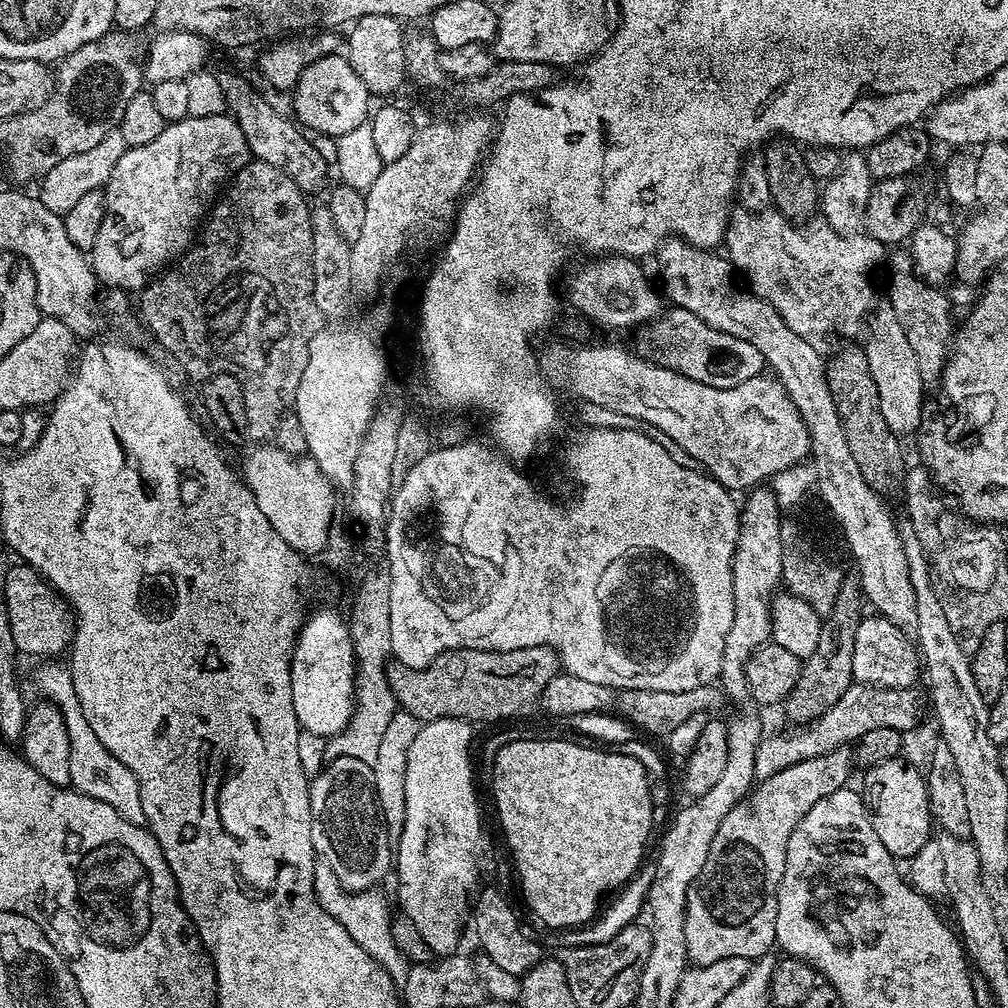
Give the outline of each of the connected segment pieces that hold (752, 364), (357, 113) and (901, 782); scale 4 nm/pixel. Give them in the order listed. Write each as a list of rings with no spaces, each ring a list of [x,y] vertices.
[[[675,306],[669,309],[669,312],[667,309],[643,329],[644,340],[652,347],[650,356],[655,363],[686,378],[694,378],[694,382],[715,388],[729,388],[738,386],[738,382],[750,382],[750,378],[765,371],[764,359],[754,342],[746,342],[746,338],[738,338],[734,334],[722,334],[722,330],[706,326],[706,322],[702,322],[698,314],[690,314],[690,310]]]
[[[336,52],[328,54],[324,56],[324,68],[312,68],[312,88],[308,88],[308,106],[312,116],[304,116],[299,123],[305,129],[318,130],[329,138],[335,138],[367,123],[372,110],[370,102],[371,93],[368,93],[347,57]]]
[[[903,758],[882,761],[869,767],[863,774],[864,809],[868,812],[870,826],[882,841],[882,846],[897,861],[907,861],[908,857],[918,854],[928,840],[933,839],[934,817],[928,801],[928,781],[925,773],[920,772]]]

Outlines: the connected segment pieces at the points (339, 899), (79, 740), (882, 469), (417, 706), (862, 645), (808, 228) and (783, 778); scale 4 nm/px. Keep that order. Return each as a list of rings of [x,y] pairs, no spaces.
[[[317,859],[314,866],[314,894],[322,910],[326,910],[330,918],[338,918],[346,934],[350,934],[350,938],[354,938],[354,942],[358,942],[358,946],[362,946],[362,950],[366,950],[366,954],[374,958],[374,962],[382,965],[392,980],[403,982],[407,978],[410,962],[401,954],[394,942],[392,937],[394,912],[393,909],[388,909],[388,900],[380,890],[347,892],[345,888],[341,888],[340,879],[334,874],[334,870],[330,870],[330,866],[326,866],[324,860]]]
[[[44,662],[36,672],[36,688],[41,692],[45,701],[56,705],[56,709],[62,714],[62,722],[66,724],[66,734],[70,734],[70,778],[71,787],[77,792],[86,794],[90,798],[98,798],[98,802],[106,802],[106,806],[114,806],[126,822],[144,824],[142,814],[142,798],[138,778],[94,734],[90,722],[86,722],[86,714],[82,714],[82,702],[78,702],[78,693],[74,690],[72,674],[67,667],[60,662]]]
[[[856,342],[845,344],[848,344],[845,348],[837,347],[827,357],[824,365],[826,382],[830,386],[830,394],[834,398],[834,406],[842,422],[842,430],[846,430],[846,443],[854,453],[854,462],[858,462],[858,470],[862,470],[862,478],[866,478],[870,490],[874,490],[882,498],[889,498],[888,496],[894,495],[896,491],[901,491],[905,481],[906,463],[904,464],[904,452],[900,449],[902,440],[890,430],[890,426],[886,426],[886,418],[882,418],[878,386],[874,386],[870,362],[863,347]]]
[[[530,646],[522,650],[478,650],[477,648],[451,648],[438,654],[434,662],[424,668],[408,668],[395,662],[387,666],[390,690],[396,695],[397,705],[404,708],[419,722],[454,718],[455,720],[504,720],[516,716],[527,704],[535,705],[546,690],[550,678],[561,671],[562,665],[556,651],[546,646]]]
[[[865,615],[854,634],[853,681],[875,684],[878,688],[912,688],[919,676],[921,679],[922,657],[913,637],[884,616]]]
[[[740,206],[728,217],[723,247],[728,248],[727,259],[732,261],[733,269],[746,287],[758,298],[770,302],[770,306],[774,306],[774,310],[782,314],[782,322],[786,322],[786,326],[790,326],[790,330],[794,330],[798,338],[810,342],[814,350],[824,354],[837,343],[836,336],[856,338],[859,332],[861,335],[862,325],[869,319],[877,303],[872,271],[879,264],[881,267],[885,263],[886,245],[866,234],[842,236],[827,222],[812,223],[808,222],[800,227],[778,211],[750,212]]]
[[[851,747],[835,748],[818,758],[806,758],[806,762],[796,762],[778,770],[770,778],[760,780],[752,788],[746,802],[738,803],[718,826],[714,842],[710,846],[710,855],[702,874],[690,886],[686,904],[686,950],[693,965],[722,962],[722,958],[746,958],[755,962],[769,955],[776,944],[776,919],[778,918],[778,890],[782,874],[786,870],[786,846],[790,834],[806,814],[810,806],[849,783],[854,769],[854,752]]]

